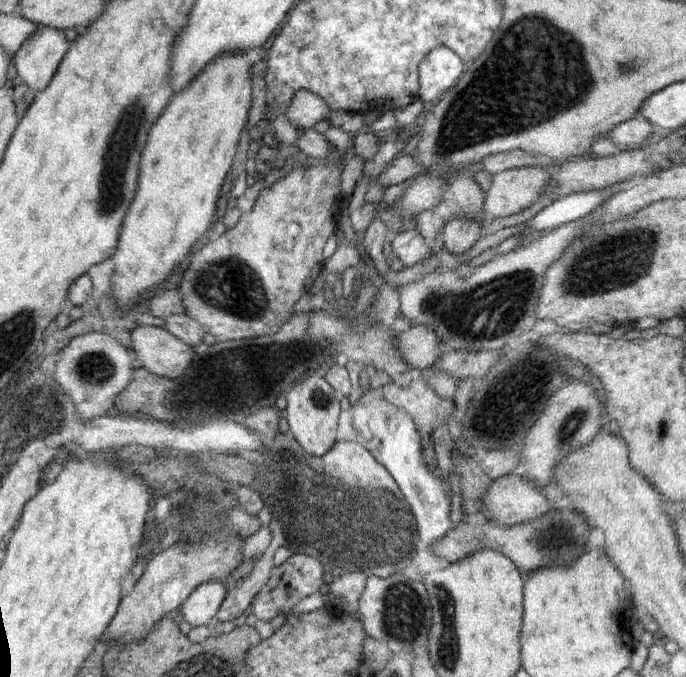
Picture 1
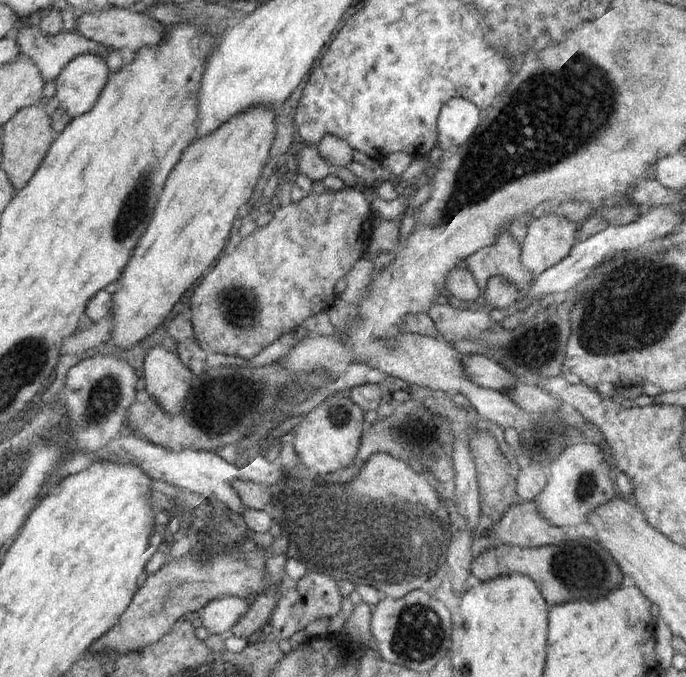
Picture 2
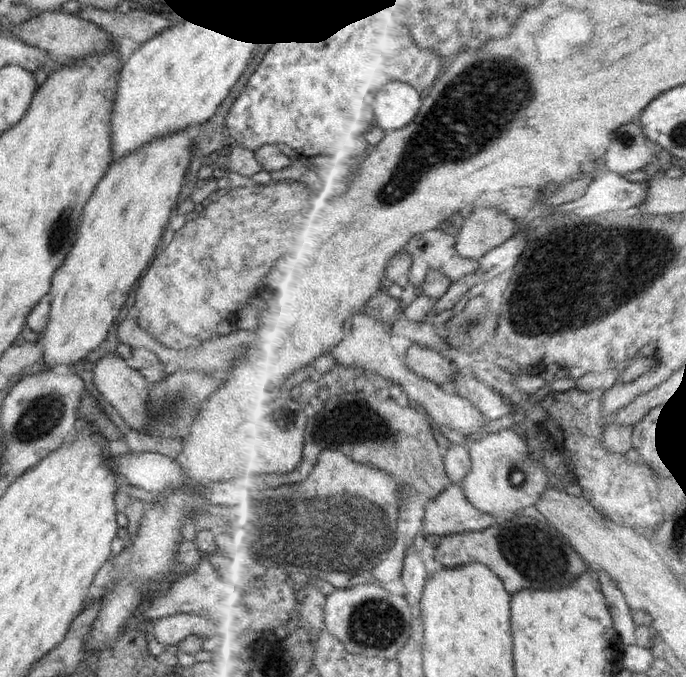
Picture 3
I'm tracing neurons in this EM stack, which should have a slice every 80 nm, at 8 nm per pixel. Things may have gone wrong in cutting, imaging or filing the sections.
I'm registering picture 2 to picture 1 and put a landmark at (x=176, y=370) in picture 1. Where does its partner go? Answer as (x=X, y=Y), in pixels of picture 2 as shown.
(x=173, y=398)

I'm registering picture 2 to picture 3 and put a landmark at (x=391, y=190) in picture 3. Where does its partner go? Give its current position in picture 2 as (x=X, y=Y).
(x=444, y=214)

